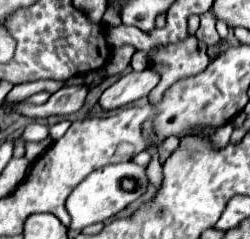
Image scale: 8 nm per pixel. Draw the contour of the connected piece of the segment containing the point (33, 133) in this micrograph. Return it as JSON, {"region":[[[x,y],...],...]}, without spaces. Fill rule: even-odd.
{"region":[[[37,122],[31,123],[24,130],[24,138],[30,142],[40,142],[48,136],[48,127]]]}

